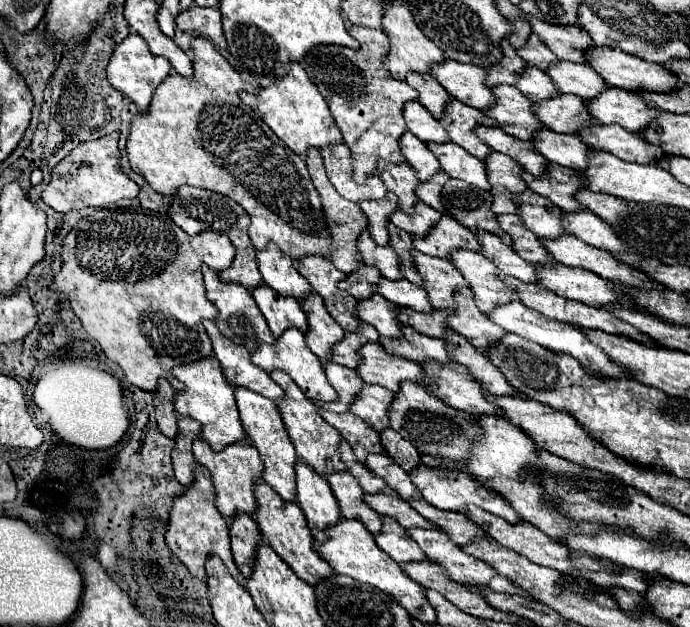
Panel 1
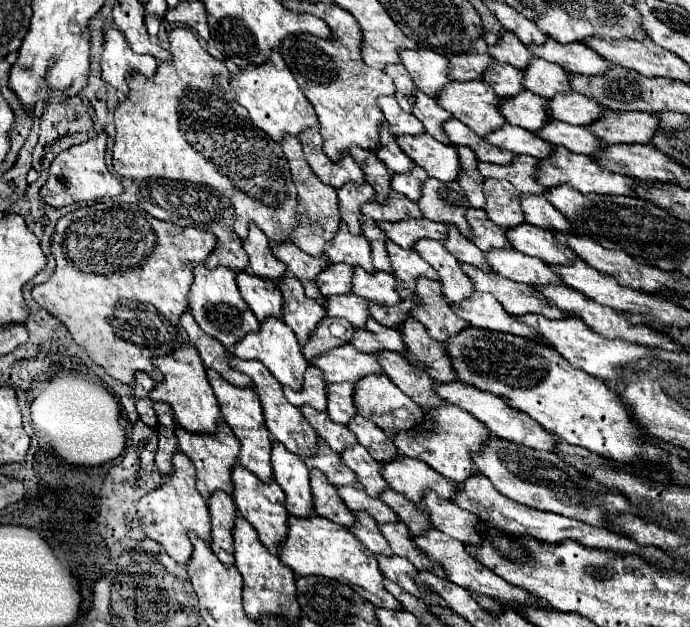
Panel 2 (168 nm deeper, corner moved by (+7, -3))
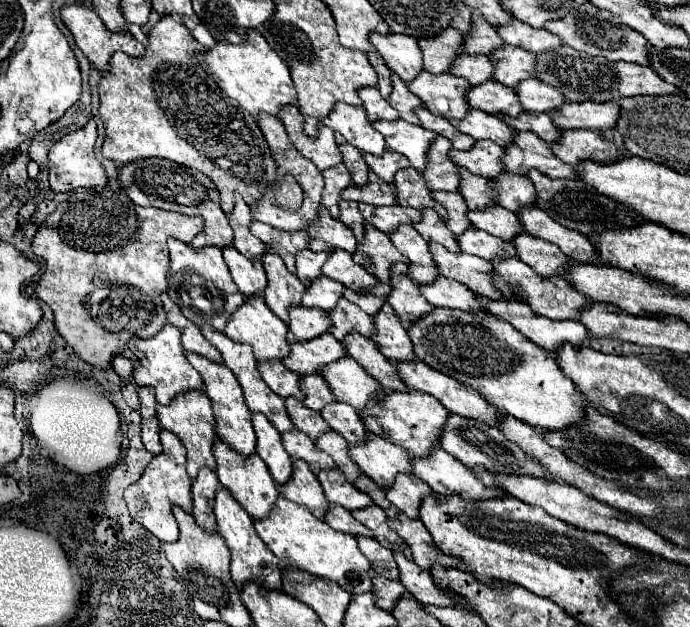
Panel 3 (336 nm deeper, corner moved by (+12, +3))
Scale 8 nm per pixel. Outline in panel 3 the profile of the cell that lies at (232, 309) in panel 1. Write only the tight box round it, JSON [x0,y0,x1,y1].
[168,239,244,333]

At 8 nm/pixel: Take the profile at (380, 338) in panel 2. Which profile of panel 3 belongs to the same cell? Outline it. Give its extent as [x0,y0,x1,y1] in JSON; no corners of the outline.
[330,299,374,341]

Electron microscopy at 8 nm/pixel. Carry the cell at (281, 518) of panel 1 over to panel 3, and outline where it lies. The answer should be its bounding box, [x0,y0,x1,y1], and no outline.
[214,439,280,519]

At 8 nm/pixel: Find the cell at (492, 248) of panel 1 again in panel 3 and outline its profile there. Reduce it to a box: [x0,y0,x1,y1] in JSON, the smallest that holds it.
[414,209,462,253]

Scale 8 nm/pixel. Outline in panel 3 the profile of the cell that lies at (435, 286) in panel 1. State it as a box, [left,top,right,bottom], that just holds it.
[352,223,408,283]

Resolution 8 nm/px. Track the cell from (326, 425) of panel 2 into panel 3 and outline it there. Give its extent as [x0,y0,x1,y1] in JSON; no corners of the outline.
[286,397,330,441]

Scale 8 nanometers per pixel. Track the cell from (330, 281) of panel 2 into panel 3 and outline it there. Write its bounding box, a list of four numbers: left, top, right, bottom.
[296,251,328,285]

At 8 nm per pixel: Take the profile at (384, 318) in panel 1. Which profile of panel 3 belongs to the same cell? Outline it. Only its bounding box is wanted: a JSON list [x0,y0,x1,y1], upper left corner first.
[302,275,344,311]

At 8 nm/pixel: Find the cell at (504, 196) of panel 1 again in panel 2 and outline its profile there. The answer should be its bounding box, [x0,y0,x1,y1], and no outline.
[457,147,485,209]

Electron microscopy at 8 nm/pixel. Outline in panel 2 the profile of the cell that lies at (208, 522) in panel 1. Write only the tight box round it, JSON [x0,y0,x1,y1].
[137,451,211,565]

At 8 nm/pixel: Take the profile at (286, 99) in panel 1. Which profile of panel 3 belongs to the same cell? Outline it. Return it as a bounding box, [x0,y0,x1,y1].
[202,31,296,115]

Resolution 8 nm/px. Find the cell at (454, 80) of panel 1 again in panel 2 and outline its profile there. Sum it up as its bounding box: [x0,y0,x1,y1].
[399,49,451,97]

